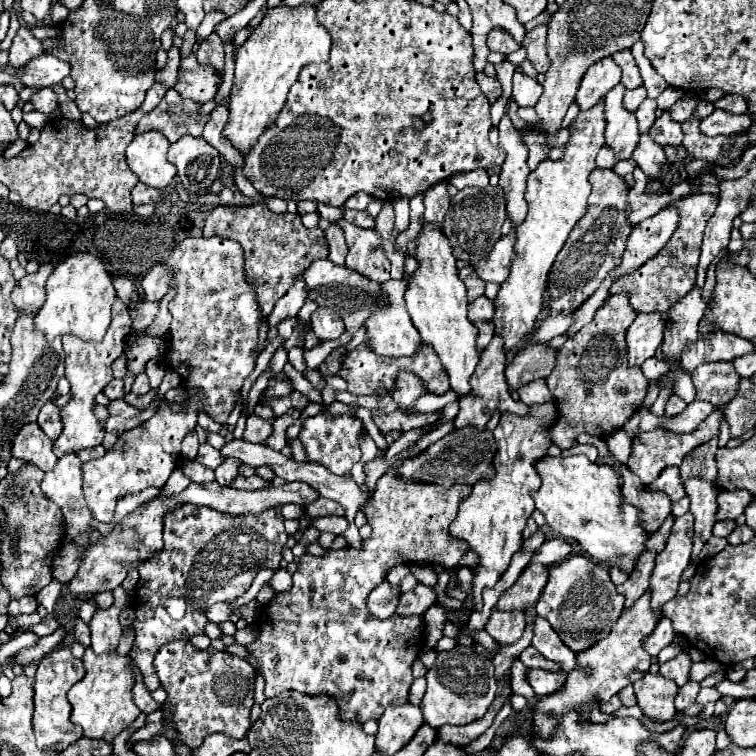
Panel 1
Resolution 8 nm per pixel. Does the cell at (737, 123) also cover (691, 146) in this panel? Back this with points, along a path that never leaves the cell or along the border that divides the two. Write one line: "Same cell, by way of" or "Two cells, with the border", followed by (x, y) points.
Two cells, with the border (701, 120), (699, 129), (700, 132), (703, 132), (705, 135), (712, 137), (721, 135), (729, 136), (735, 134), (739, 136)

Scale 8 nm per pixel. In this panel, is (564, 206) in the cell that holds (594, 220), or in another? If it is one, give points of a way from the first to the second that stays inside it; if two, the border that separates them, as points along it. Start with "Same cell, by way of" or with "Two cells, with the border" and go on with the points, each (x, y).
Two cells, with the border (554, 262), (578, 220), (586, 215), (588, 209), (587, 201), (592, 191), (590, 177), (597, 167)

